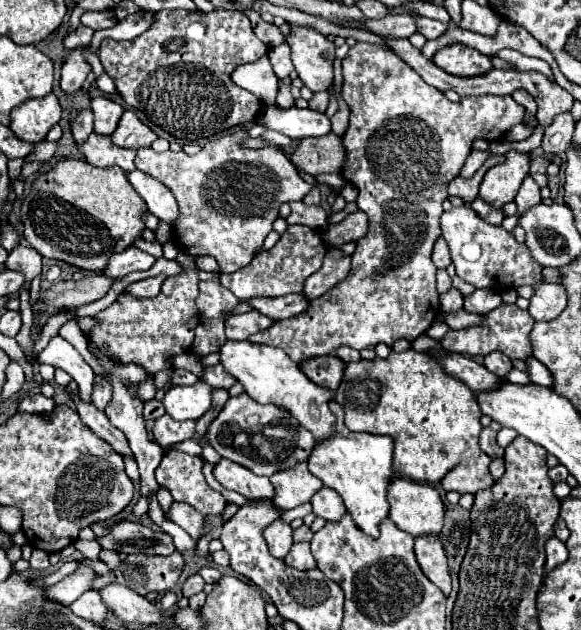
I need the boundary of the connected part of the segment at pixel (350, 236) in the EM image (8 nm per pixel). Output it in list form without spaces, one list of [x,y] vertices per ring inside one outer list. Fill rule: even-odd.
[[[355,211],[353,215],[347,215],[341,223],[329,225],[325,237],[329,243],[333,243],[333,247],[341,247],[347,241],[361,239],[361,235],[365,235],[367,231],[367,225],[367,215],[363,211]]]

